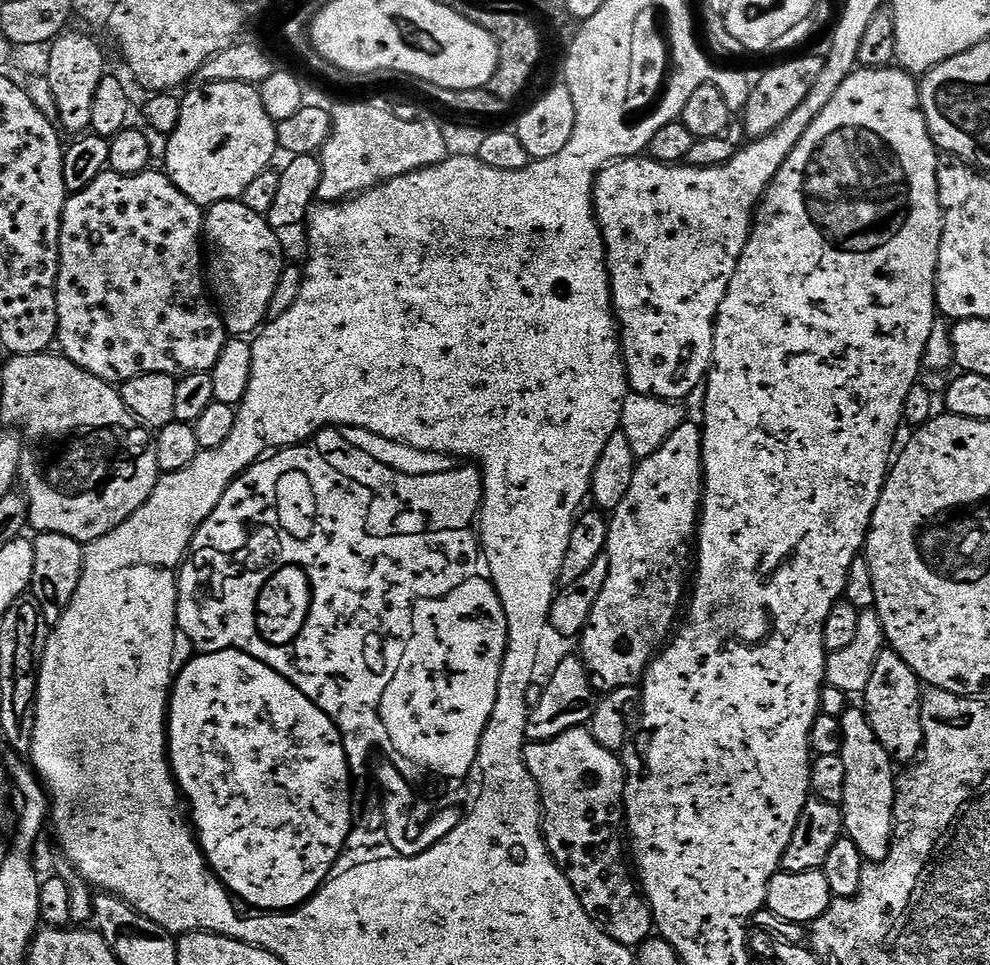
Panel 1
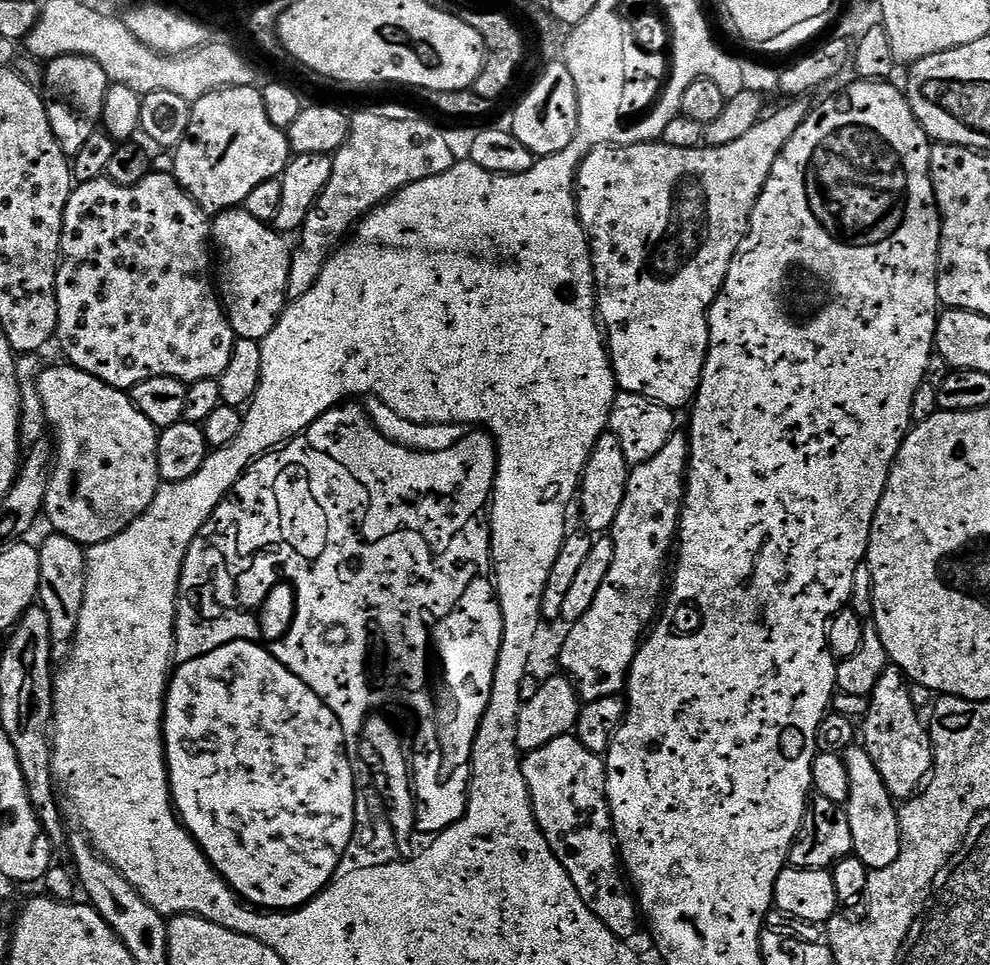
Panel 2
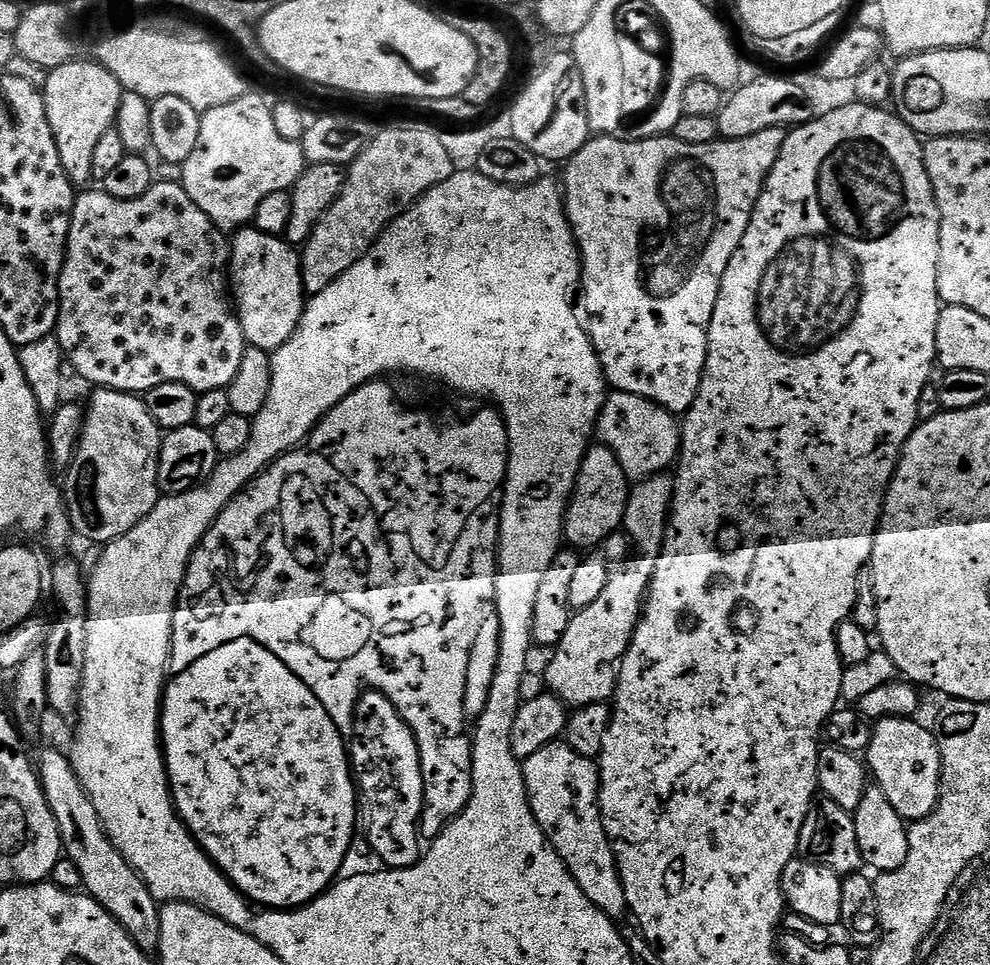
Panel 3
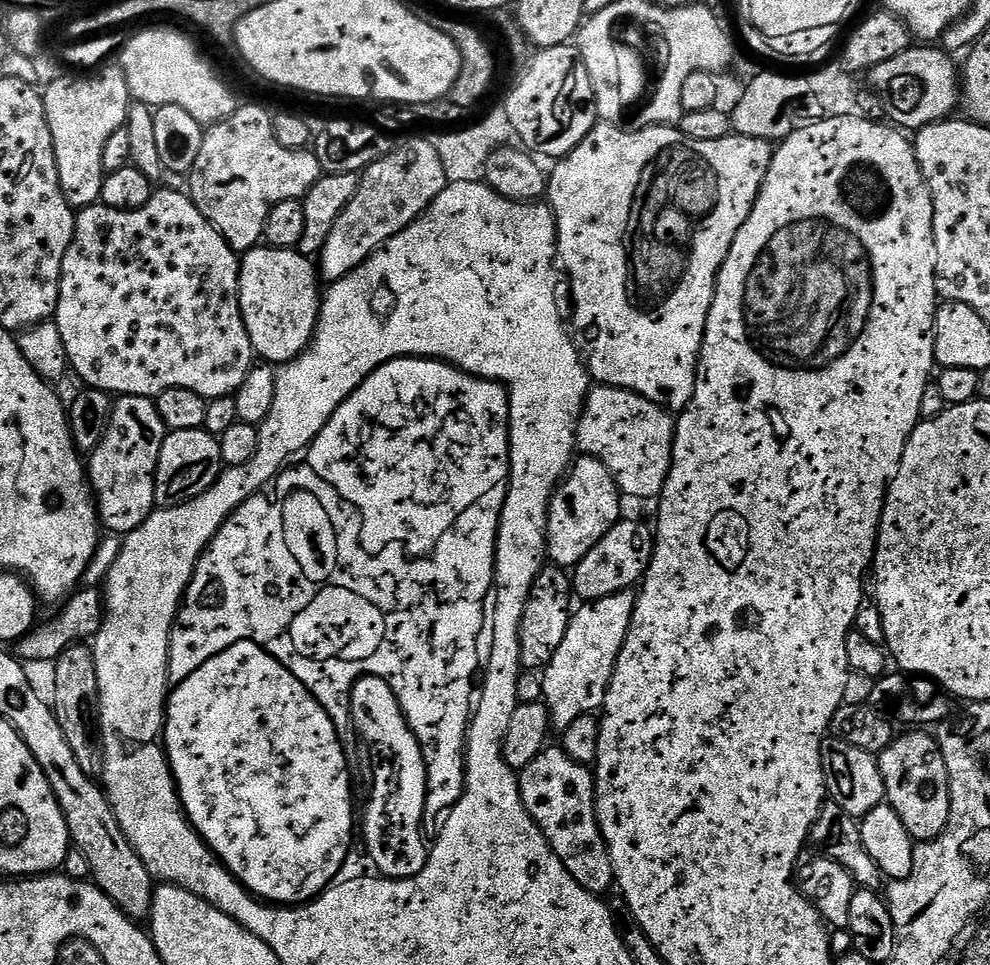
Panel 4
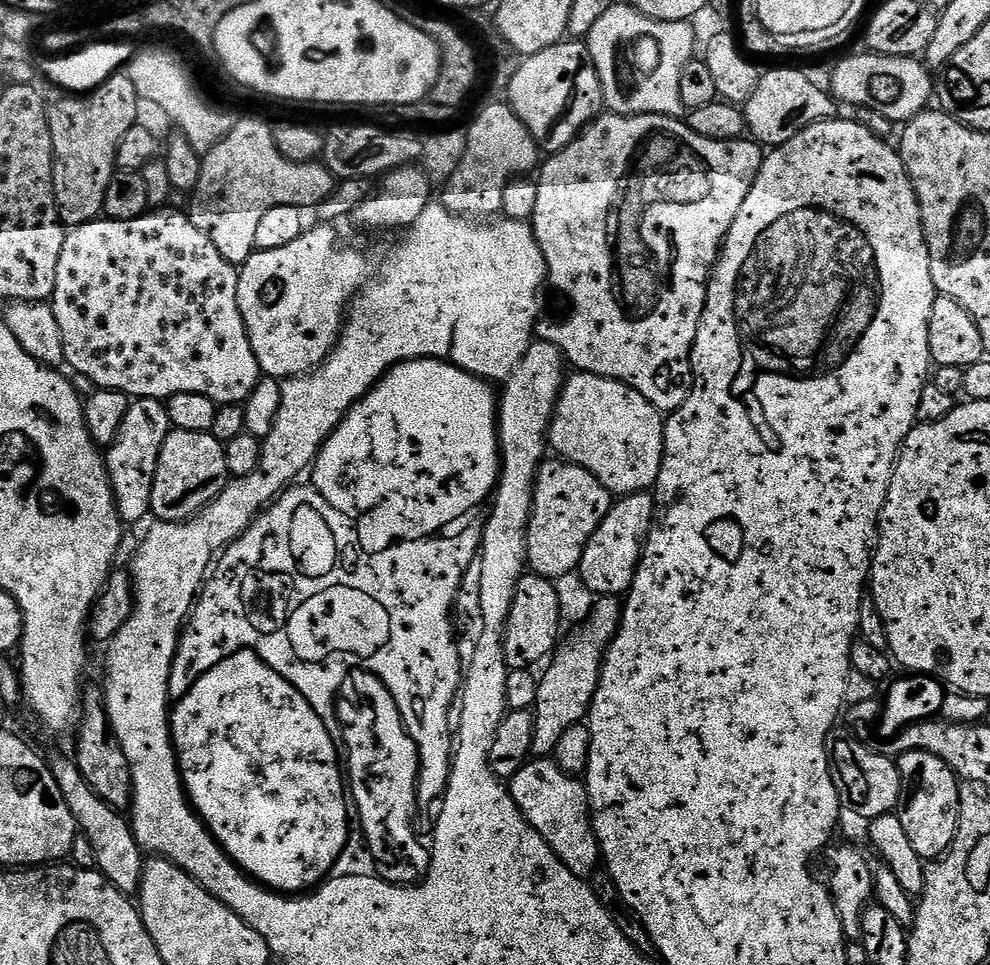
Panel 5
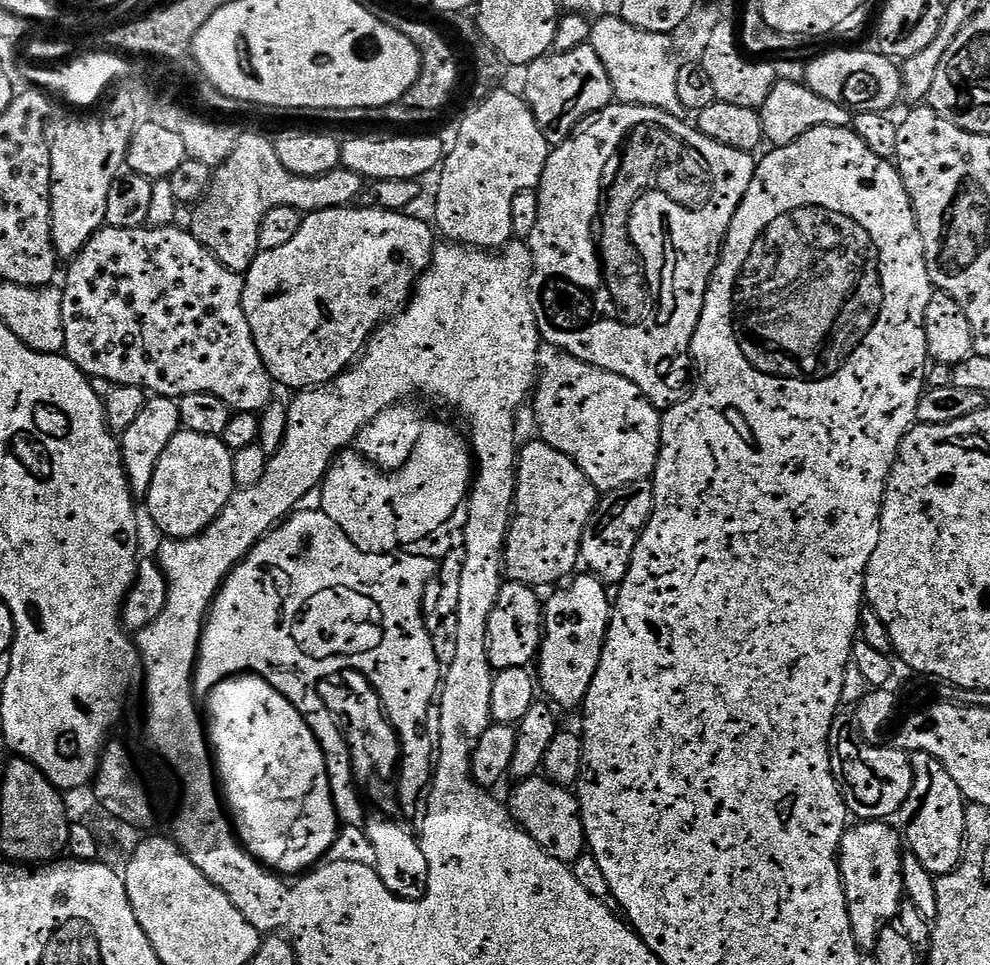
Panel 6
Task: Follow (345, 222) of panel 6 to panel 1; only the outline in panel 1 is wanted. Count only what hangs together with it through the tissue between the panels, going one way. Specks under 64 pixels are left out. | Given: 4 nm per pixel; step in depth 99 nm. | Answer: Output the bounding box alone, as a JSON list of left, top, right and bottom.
[202,199,286,337]

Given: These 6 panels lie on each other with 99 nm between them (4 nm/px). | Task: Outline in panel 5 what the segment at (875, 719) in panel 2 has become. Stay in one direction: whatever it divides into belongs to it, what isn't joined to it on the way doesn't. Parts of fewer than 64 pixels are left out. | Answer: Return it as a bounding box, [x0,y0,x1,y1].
[896,752,961,862]

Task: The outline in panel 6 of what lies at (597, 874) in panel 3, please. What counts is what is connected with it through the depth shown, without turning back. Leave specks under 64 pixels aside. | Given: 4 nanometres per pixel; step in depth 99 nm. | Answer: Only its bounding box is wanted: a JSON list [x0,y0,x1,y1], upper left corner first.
[506,774,586,865]

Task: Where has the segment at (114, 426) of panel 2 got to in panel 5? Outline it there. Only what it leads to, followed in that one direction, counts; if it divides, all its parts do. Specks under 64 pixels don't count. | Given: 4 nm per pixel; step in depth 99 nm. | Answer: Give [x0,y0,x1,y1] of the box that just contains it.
[106,398,169,525]

